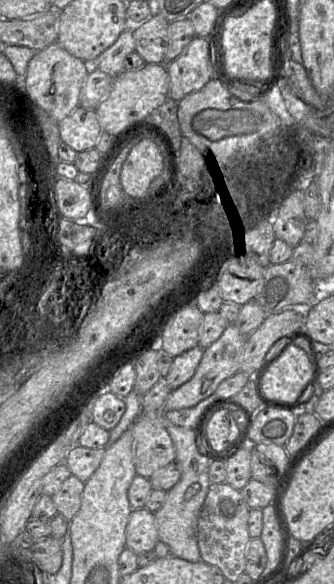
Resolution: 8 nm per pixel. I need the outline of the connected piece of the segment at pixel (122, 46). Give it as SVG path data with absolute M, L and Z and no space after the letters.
M128 27L120 33L116 41L102 52L90 66L111 76L118 76L124 71L125 58L134 51L135 40L132 35L132 27Z

